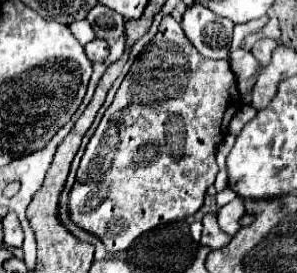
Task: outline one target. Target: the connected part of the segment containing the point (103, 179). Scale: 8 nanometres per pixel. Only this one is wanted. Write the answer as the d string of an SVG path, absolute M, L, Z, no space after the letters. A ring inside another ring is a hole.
M164 16L156 36L130 66L114 102L104 112L86 146L68 200L70 218L84 230L96 234L108 252L116 254L158 224L196 214L204 204L206 190L216 180L216 150L228 134L228 124L240 106L242 98L230 64L226 60L200 56L186 40L180 24L172 16Z

